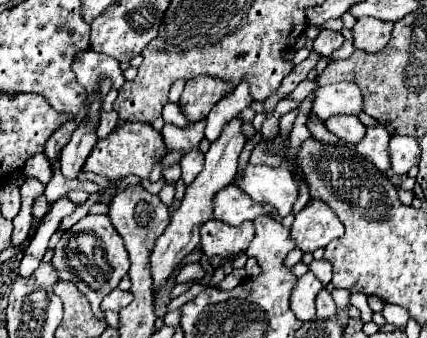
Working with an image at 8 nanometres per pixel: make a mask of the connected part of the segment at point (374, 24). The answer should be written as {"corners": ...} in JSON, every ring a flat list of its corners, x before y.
{"corners":[[374,17,358,19,352,27,352,43,366,53,378,53,390,39,394,23,386,23]]}

